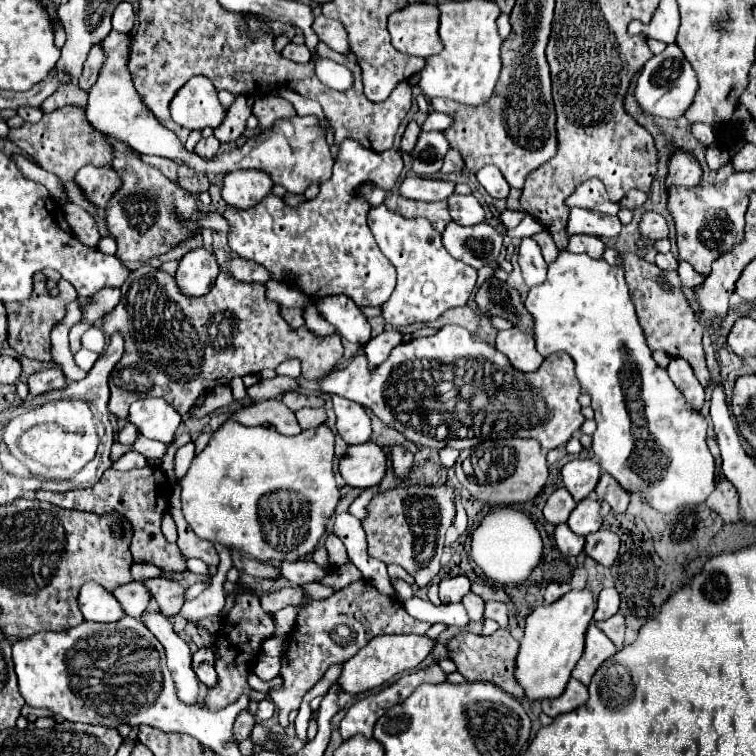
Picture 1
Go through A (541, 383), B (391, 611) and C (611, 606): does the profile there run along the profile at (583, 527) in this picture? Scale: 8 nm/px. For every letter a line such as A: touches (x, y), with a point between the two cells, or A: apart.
A: apart
B: apart
C: apart

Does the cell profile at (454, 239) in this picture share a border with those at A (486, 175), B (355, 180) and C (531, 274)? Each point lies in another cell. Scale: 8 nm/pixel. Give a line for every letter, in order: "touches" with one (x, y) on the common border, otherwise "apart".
A: apart
B: apart
C: apart

